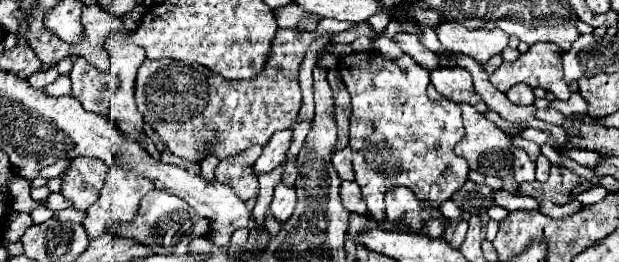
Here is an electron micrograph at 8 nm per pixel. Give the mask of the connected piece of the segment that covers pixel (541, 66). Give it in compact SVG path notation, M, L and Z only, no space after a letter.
M534 43L530 47L530 51L520 55L514 63L502 63L496 69L496 73L490 75L490 83L500 91L508 91L516 83L526 83L530 87L542 87L542 89L554 93L556 99L562 99L562 101L570 99L570 87L562 79L562 49L552 43Z

